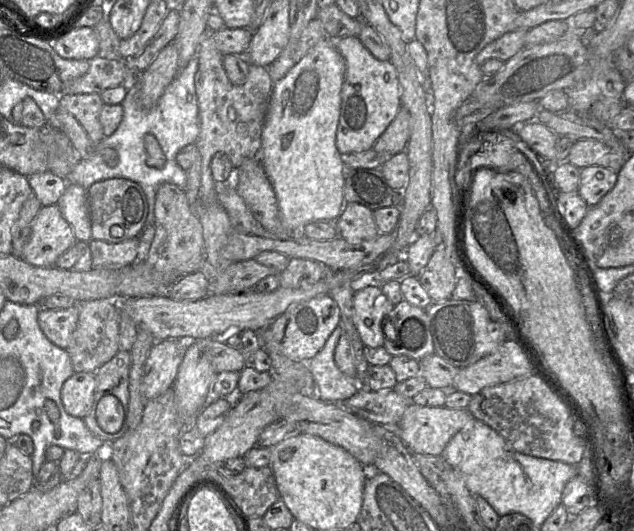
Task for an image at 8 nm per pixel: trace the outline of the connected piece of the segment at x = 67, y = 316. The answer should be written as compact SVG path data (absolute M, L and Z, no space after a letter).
M78 303L63 309L42 308L38 314L38 325L49 341L66 349L77 326L78 317Z

